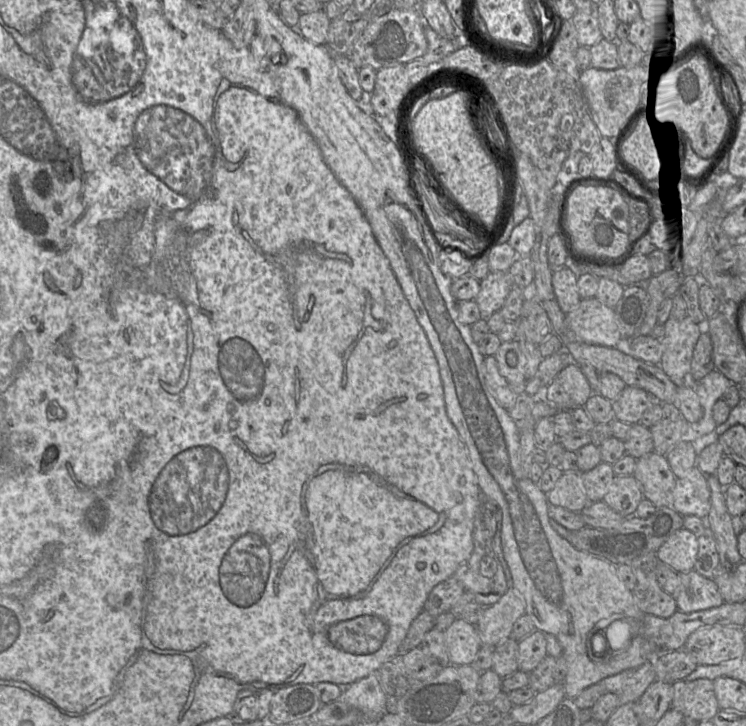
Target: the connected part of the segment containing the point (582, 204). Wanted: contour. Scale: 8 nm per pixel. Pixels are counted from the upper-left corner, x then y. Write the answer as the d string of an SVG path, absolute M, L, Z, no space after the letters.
M578 186L569 196L566 212L566 226L575 248L588 258L604 259L625 255L633 238L629 238L629 207L624 195L619 190L607 186Z

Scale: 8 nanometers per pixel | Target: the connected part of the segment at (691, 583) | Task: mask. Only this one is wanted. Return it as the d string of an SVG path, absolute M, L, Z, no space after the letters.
M694 570L680 573L680 589L675 599L678 611L685 613L718 607L725 602L715 581Z

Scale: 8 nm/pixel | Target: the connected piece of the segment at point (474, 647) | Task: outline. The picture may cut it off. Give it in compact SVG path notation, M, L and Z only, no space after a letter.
M457 618L443 633L450 665L473 665L482 647L476 625Z

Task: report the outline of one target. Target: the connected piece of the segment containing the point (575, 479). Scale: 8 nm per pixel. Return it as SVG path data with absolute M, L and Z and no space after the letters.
M563 472L553 489L546 493L550 506L560 506L581 513L590 504L581 473Z

